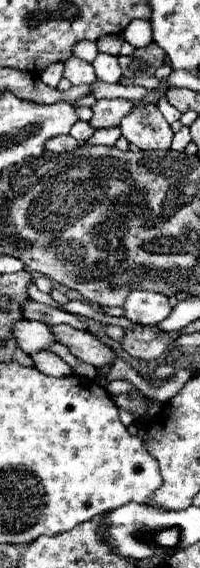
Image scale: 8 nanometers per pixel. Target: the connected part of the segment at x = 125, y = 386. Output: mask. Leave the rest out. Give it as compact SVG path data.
M111 381L111 383L107 385L107 391L109 391L111 395L121 395L121 393L135 391L135 387L133 387L131 383L127 383L127 381Z

